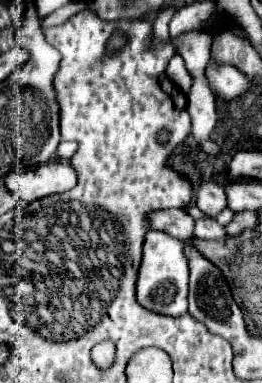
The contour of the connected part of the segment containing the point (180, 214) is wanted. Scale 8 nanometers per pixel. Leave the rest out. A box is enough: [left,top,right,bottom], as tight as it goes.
[149,209,195,241]

